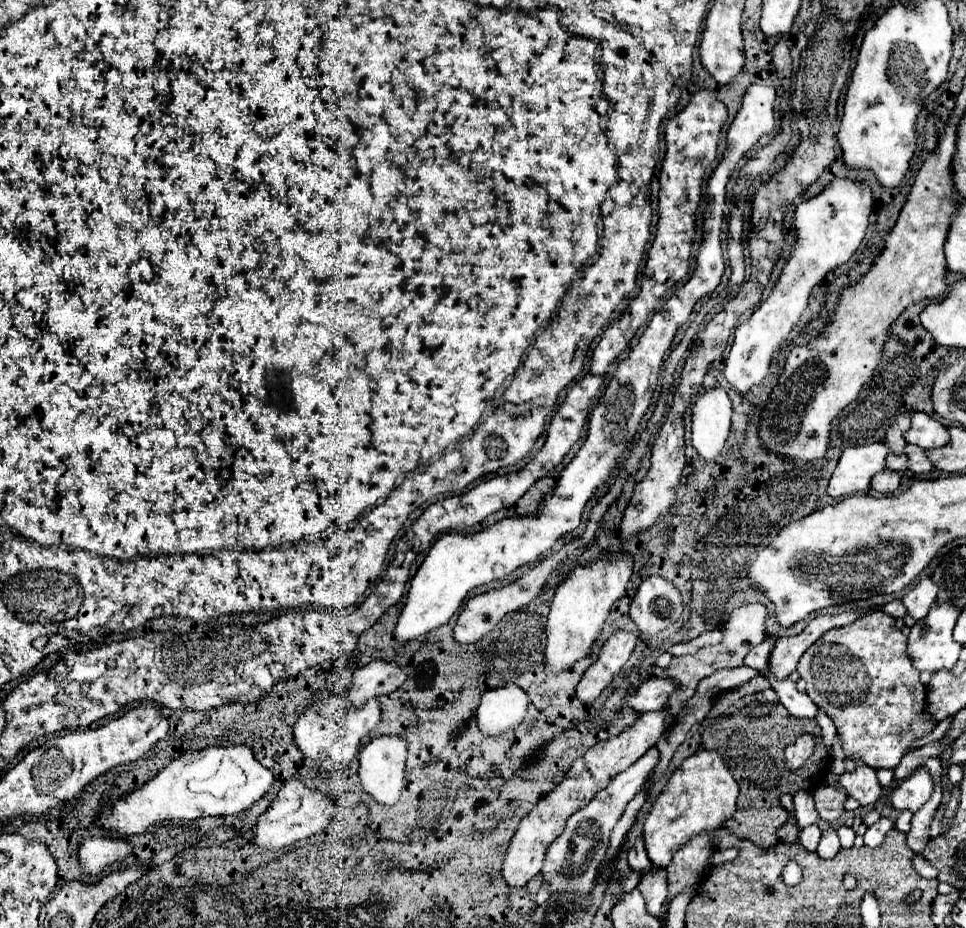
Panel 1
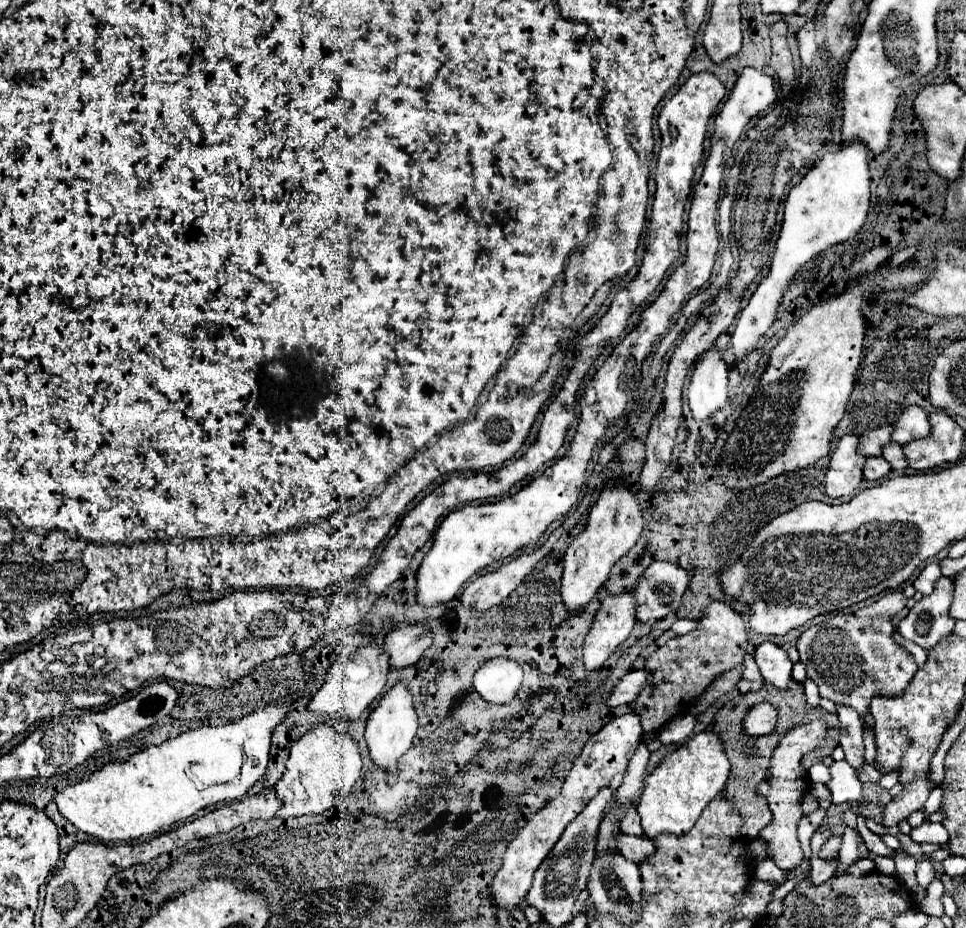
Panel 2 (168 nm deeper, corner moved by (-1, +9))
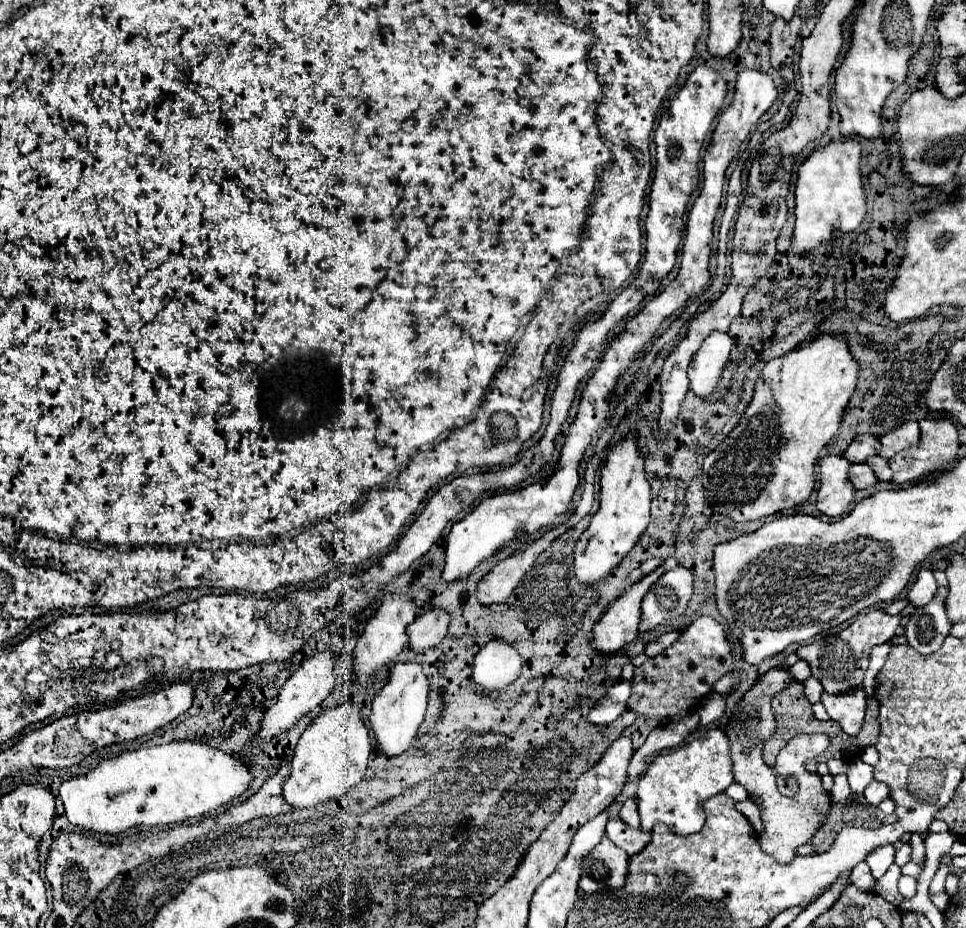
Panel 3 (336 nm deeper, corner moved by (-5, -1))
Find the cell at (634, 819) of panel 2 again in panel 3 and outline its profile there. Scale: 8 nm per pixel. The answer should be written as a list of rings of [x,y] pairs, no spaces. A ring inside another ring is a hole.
[[[626,799],[626,801],[624,801],[624,805],[622,805],[622,809],[620,809],[620,819],[626,821],[630,827],[640,827],[636,799]]]

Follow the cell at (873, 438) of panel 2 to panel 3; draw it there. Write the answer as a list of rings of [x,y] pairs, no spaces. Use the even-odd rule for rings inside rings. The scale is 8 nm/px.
[[[862,435],[862,437],[856,437],[848,449],[844,451],[844,457],[850,461],[850,463],[864,463],[868,457],[876,455],[880,449],[880,441],[876,437],[870,437],[870,435]]]

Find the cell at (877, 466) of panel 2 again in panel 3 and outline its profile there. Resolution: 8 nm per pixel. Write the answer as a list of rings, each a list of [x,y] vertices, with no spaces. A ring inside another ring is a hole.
[[[854,463],[850,467],[850,483],[854,485],[854,489],[868,489],[876,483],[876,475],[874,471],[866,465],[866,463]]]

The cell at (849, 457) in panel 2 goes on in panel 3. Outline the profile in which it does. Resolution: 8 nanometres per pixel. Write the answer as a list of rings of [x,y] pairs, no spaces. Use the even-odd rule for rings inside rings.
[[[828,455],[820,461],[820,489],[816,509],[828,517],[842,517],[854,501],[854,487],[848,481],[850,463],[842,455]]]

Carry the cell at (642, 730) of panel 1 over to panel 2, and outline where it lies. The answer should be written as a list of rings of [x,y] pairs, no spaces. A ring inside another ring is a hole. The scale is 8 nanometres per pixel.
[[[630,711],[622,717],[612,719],[596,735],[590,737],[590,741],[584,745],[582,753],[574,761],[574,767],[568,773],[560,795],[554,797],[550,803],[546,803],[540,811],[532,813],[530,819],[526,821],[526,827],[522,827],[518,835],[508,843],[504,859],[502,859],[502,867],[492,881],[492,897],[498,907],[504,907],[504,909],[520,907],[522,899],[526,897],[532,885],[534,871],[540,867],[542,859],[550,853],[554,843],[560,839],[566,825],[584,809],[584,805],[596,795],[600,787],[610,785],[616,773],[626,771],[628,761],[632,753],[636,751],[636,747],[640,745],[640,741],[642,741],[642,723],[636,711]]]

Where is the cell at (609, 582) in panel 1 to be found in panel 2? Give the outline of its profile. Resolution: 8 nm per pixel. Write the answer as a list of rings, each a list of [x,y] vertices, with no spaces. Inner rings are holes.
[[[606,483],[600,499],[590,511],[584,533],[574,537],[572,545],[564,555],[564,575],[560,595],[570,615],[578,615],[594,599],[610,577],[614,563],[618,563],[638,541],[644,529],[642,511],[638,499],[622,483]]]

